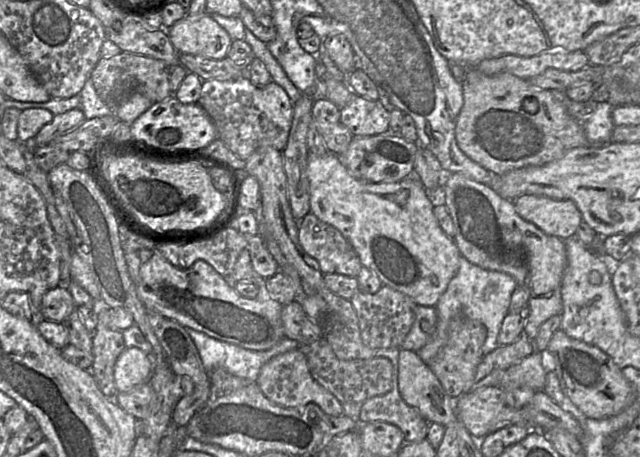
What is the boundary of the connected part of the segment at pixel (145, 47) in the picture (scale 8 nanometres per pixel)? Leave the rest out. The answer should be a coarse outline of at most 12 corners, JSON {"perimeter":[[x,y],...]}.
{"perimeter":[[127,16],[107,39],[123,52],[179,64],[168,30]]}

